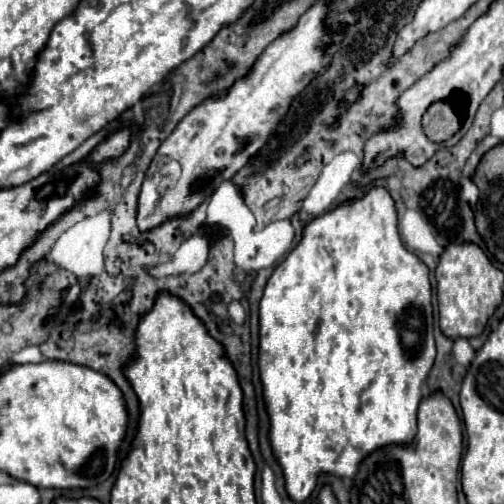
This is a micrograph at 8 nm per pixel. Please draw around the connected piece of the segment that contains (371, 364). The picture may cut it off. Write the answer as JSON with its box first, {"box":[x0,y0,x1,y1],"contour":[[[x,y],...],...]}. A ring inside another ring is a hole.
{"box":[259,186,435,502],"contour":[[[373,186],[363,198],[353,198],[341,202],[337,208],[311,218],[305,222],[299,244],[287,254],[287,258],[271,274],[259,310],[259,372],[263,382],[263,398],[271,418],[271,446],[283,468],[285,490],[295,502],[303,502],[315,488],[319,472],[331,472],[341,478],[353,478],[359,468],[359,458],[385,446],[387,442],[411,442],[417,432],[417,406],[423,396],[421,384],[425,382],[433,360],[435,360],[435,340],[433,340],[433,312],[431,312],[431,282],[429,268],[409,252],[397,230],[397,208],[395,200],[383,186]]]}

